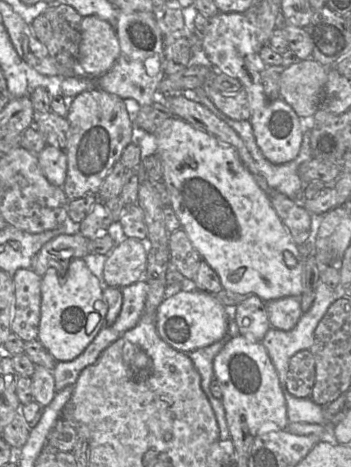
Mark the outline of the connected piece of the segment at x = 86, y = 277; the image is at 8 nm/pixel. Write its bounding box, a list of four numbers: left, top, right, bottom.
[37,258,108,361]

